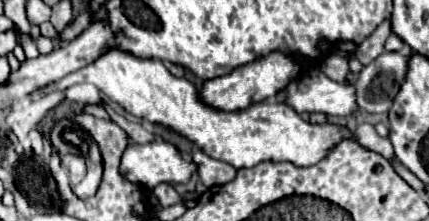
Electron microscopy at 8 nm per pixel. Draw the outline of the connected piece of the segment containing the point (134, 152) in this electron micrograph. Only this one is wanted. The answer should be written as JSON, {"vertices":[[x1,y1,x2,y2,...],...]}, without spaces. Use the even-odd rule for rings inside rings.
{"vertices":[[157,139,157,141,145,143,145,145,129,143,123,153,123,159,121,159,121,173,131,183,153,189,159,183,189,183,191,177,197,173,197,165,195,165,195,161,183,159,181,151,175,145,171,145,163,139]]}

